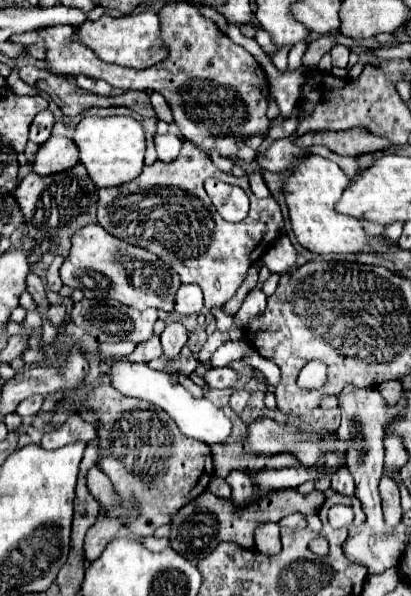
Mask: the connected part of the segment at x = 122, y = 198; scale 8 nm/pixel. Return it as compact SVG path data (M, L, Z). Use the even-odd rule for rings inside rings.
M188 141L182 145L176 161L156 161L152 167L144 167L134 181L100 189L98 193L98 223L114 237L126 239L128 243L132 239L132 243L156 253L180 275L182 283L200 285L204 307L208 309L222 307L236 293L248 267L260 261L284 231L282 211L274 197L258 199L250 191L246 175L232 177L222 173L204 151ZM208 177L242 179L242 187L250 197L250 213L244 221L226 223L220 219L202 187Z

